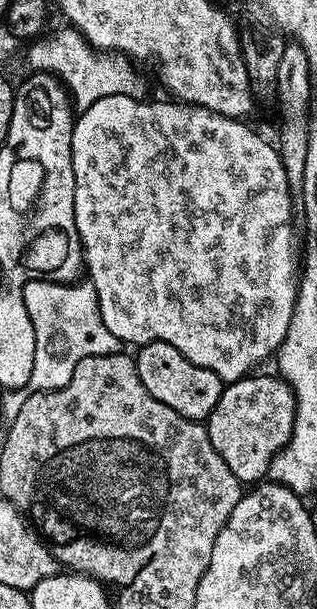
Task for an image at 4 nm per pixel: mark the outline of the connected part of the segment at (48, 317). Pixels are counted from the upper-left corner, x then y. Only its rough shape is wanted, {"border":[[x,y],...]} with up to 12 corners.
{"border":[[29,280],[26,395],[120,351],[88,280]]}

